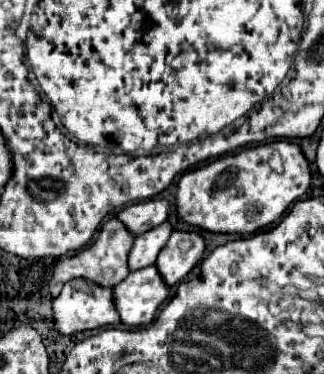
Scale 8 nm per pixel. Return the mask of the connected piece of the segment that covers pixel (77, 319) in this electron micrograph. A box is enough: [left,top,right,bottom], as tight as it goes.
[53,278,121,334]

